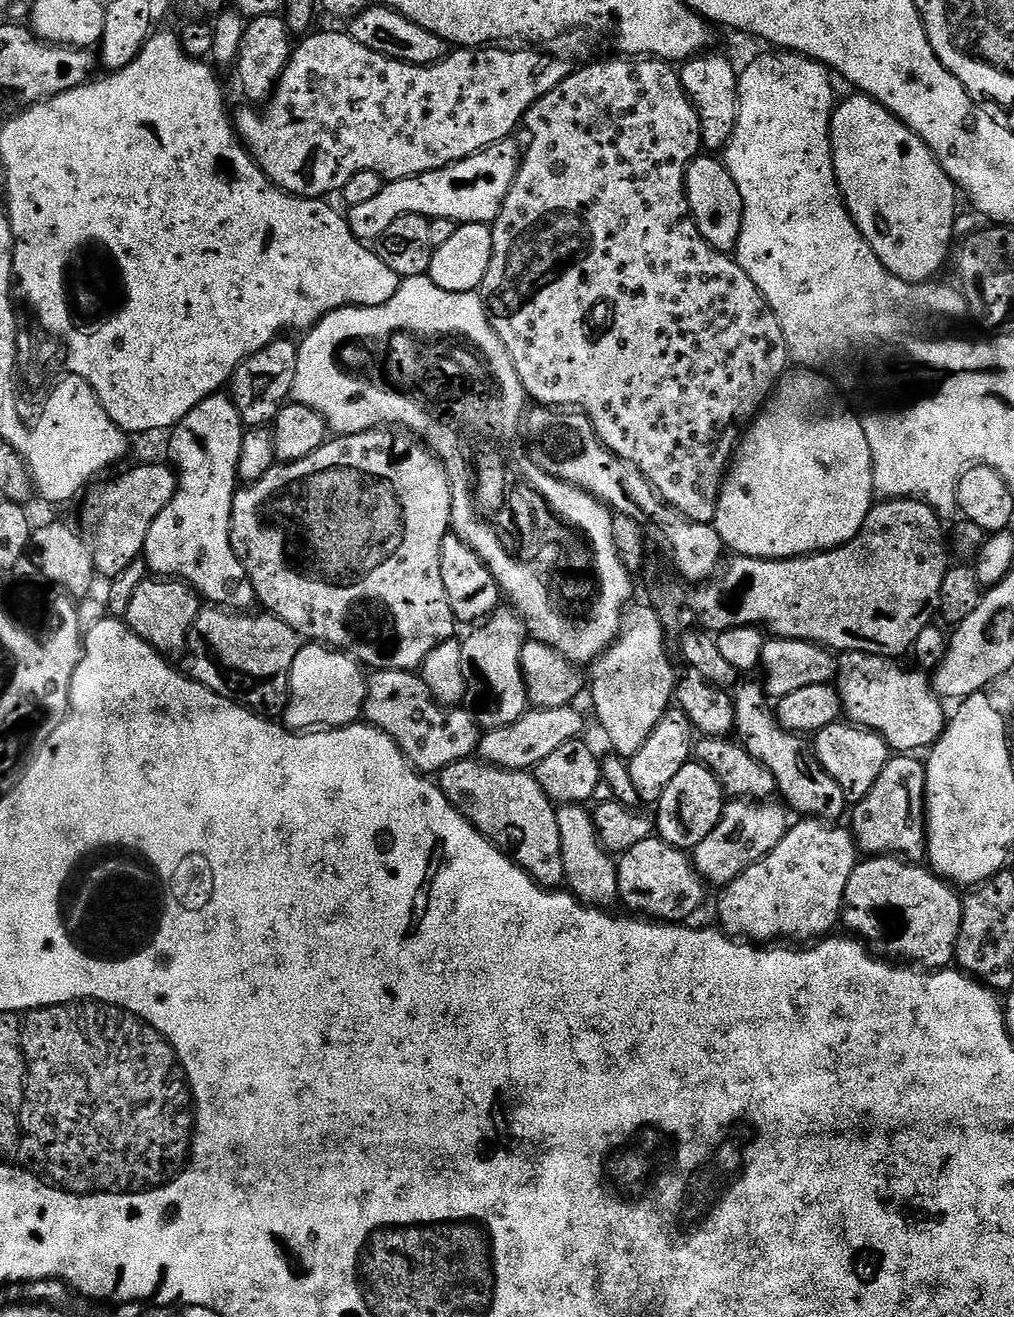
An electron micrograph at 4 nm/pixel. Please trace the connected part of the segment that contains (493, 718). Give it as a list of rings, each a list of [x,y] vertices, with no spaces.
[[[497,610],[469,632],[472,633],[466,638],[463,637],[460,646],[462,666],[468,678],[467,707],[481,729],[510,726],[521,720],[530,708],[520,665],[522,650],[530,636],[525,621],[520,621],[512,612]]]

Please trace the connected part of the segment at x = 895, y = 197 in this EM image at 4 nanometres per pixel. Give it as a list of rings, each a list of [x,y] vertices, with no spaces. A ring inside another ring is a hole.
[[[852,94],[832,114],[832,161],[846,206],[882,266],[907,284],[935,281],[954,248],[958,189],[926,142],[877,100]]]

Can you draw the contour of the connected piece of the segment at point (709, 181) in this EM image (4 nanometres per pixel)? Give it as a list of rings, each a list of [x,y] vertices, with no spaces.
[[[712,154],[697,156],[688,165],[686,191],[692,217],[702,238],[706,238],[706,242],[710,242],[710,246],[714,250],[725,254],[735,253],[742,234],[744,203],[742,194],[738,194],[738,186],[734,182],[734,178],[730,178],[730,170],[724,165],[723,159]]]

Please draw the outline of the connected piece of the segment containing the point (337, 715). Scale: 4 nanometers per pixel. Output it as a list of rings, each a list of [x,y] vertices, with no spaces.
[[[315,642],[305,643],[298,658],[294,658],[288,679],[288,704],[282,713],[284,727],[290,732],[307,734],[313,730],[346,728],[357,723],[364,715],[368,681],[365,669],[345,652]]]

